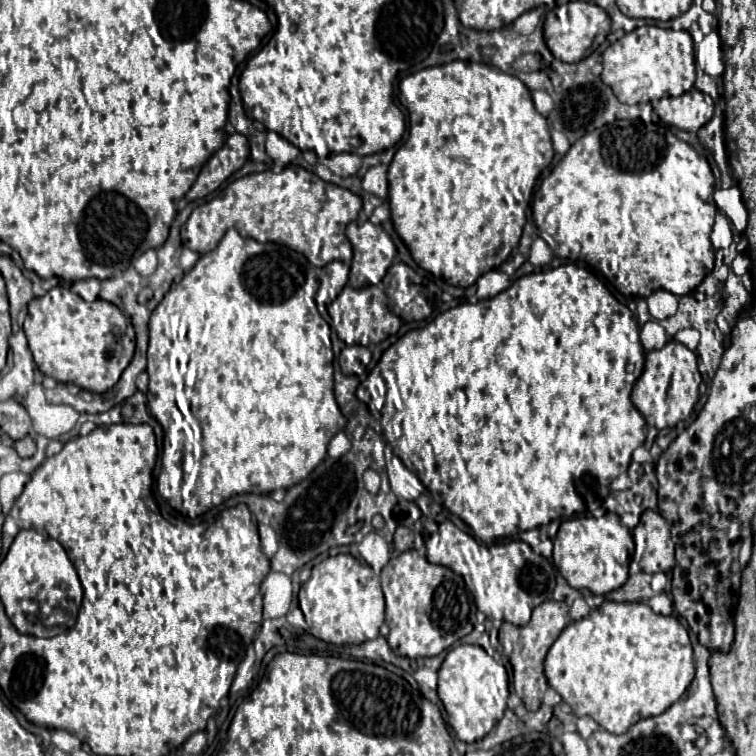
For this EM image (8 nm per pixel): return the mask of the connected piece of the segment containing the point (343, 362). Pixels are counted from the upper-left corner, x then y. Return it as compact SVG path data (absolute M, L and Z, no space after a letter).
M361 345L347 346L339 357L339 364L345 375L361 375L372 359L371 351Z

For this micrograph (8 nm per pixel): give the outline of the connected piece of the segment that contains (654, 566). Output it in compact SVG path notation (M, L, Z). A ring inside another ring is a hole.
M643 511L639 524L633 530L635 551L633 556L641 556L639 562L641 569L647 573L667 573L675 565L675 555L673 555L673 541L669 535L669 525L667 521L655 513L655 511Z

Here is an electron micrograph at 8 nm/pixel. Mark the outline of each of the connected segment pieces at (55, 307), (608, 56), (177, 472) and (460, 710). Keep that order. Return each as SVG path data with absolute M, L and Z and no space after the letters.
M73 286L72 290L71 287L53 287L47 295L35 297L29 303L29 313L23 323L39 371L61 383L79 385L91 393L105 393L111 389L135 351L135 331L129 317L113 303L98 298L87 303L73 291Z
M657 25L637 27L611 43L603 53L601 79L627 105L661 99L663 95L683 95L695 83L695 45L687 31L661 29Z
M229 229L223 239L219 241L217 249L211 253L201 255L197 265L185 273L181 283L173 285L171 291L163 297L163 301L155 307L151 314L149 328L149 342L147 349L146 372L149 373L149 411L161 423L164 431L163 449L161 453L161 475L157 477L157 491L169 505L183 516L195 519L210 509L227 501L233 495L241 493L273 493L275 489L289 489L303 481L327 455L327 445L331 437L345 429L347 421L335 401L334 369L330 327L321 319L315 293L319 287L315 267L309 261L299 261L301 257L291 251L291 269L289 269L289 249L277 243L257 243L255 239L245 239L237 233L237 229Z
M463 643L447 653L439 669L437 695L447 711L447 721L455 735L465 743L475 743L501 721L509 697L509 677L505 667L489 657L481 647Z

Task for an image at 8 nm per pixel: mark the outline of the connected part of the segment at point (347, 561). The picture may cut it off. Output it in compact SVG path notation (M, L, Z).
M353 555L327 557L313 567L309 581L298 593L299 607L309 625L309 633L335 645L351 645L375 639L385 619L385 599L379 575Z

